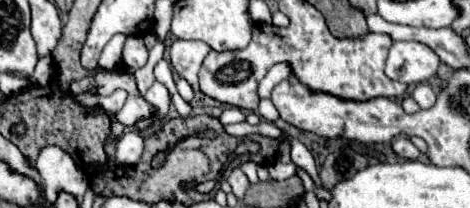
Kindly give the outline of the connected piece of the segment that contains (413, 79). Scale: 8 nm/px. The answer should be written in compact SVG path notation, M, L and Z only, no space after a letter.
M393 42L387 56L385 74L397 82L419 84L431 78L439 64L439 56L421 42Z

